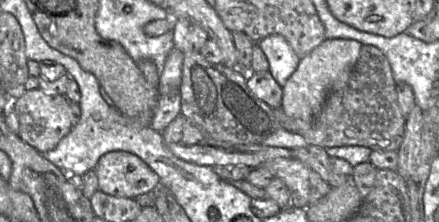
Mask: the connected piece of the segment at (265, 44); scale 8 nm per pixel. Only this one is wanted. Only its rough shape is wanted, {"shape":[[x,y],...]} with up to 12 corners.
{"shape":[[280,34],[258,41],[269,71],[282,87],[300,56]]}

